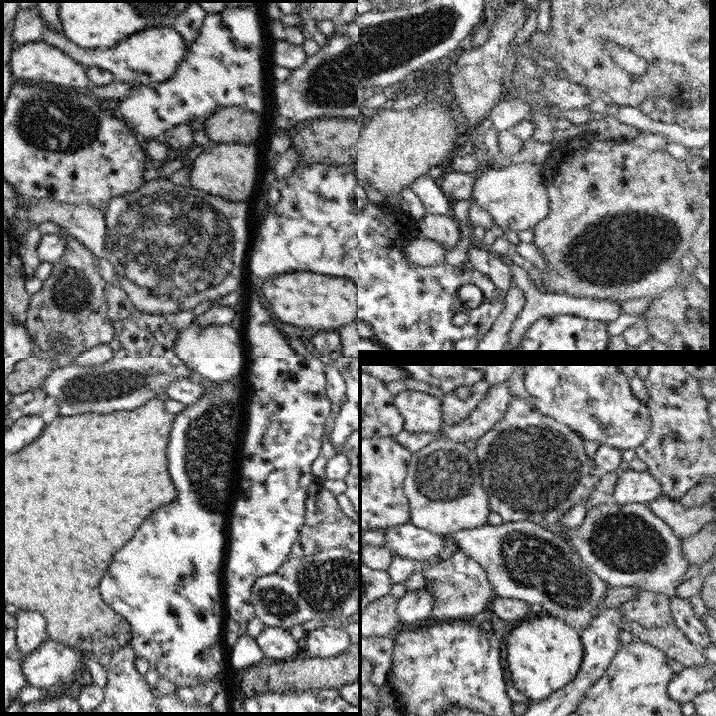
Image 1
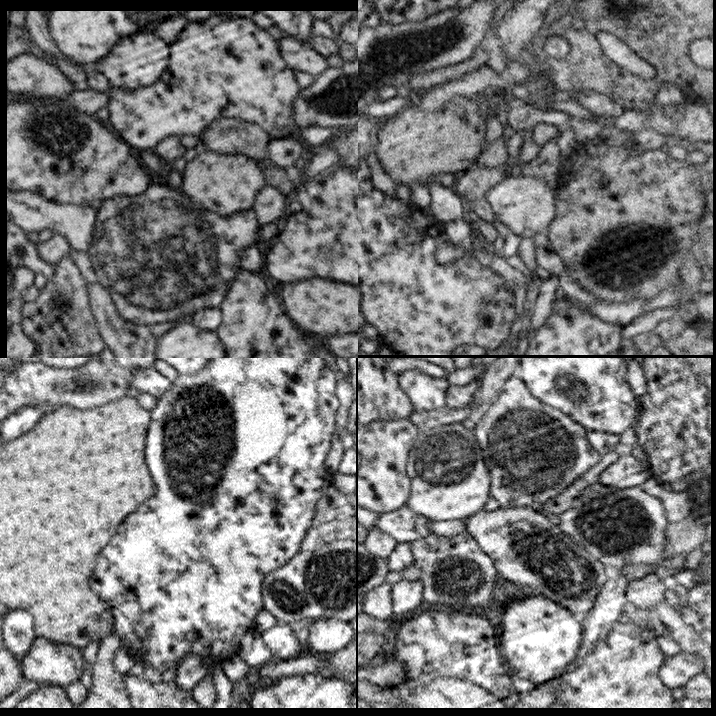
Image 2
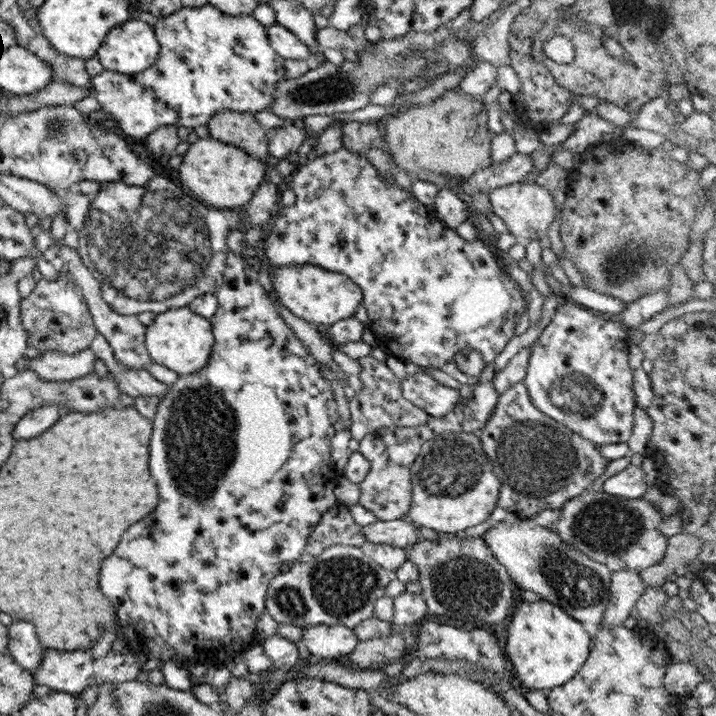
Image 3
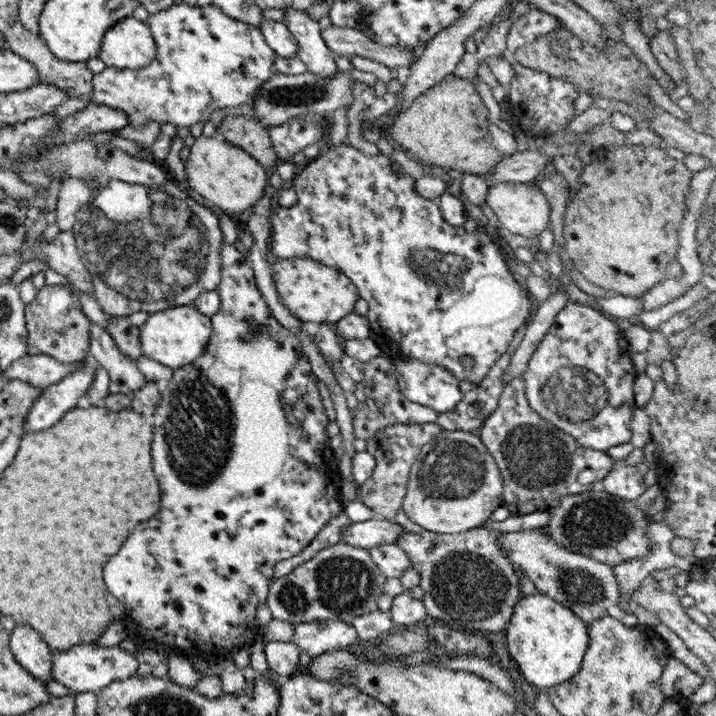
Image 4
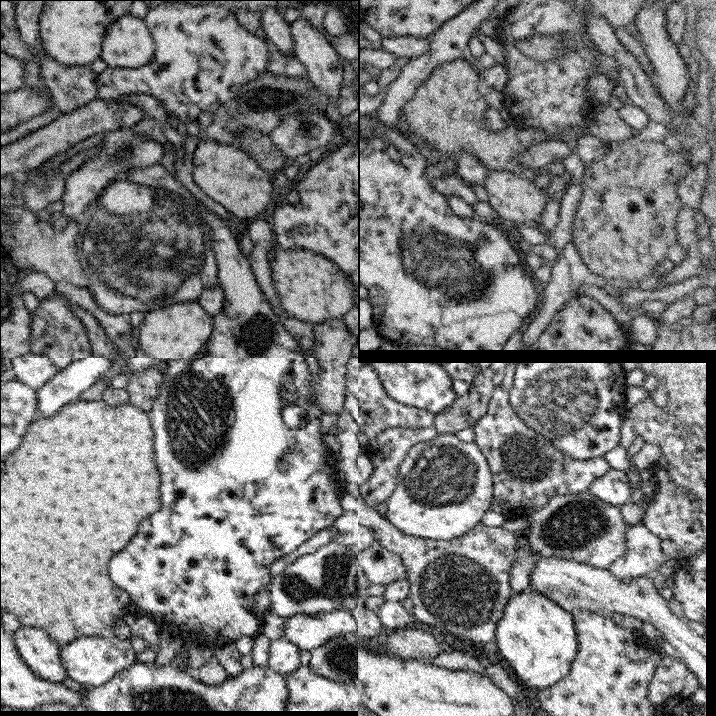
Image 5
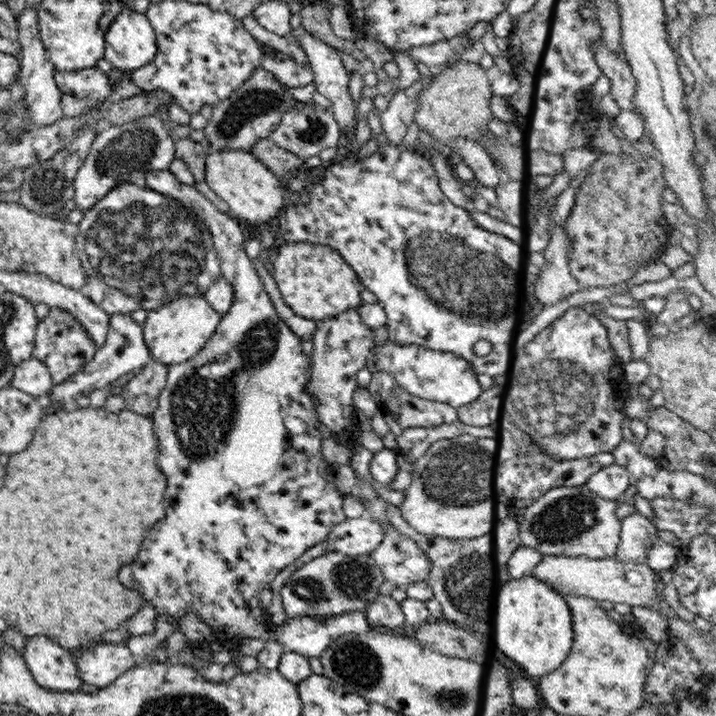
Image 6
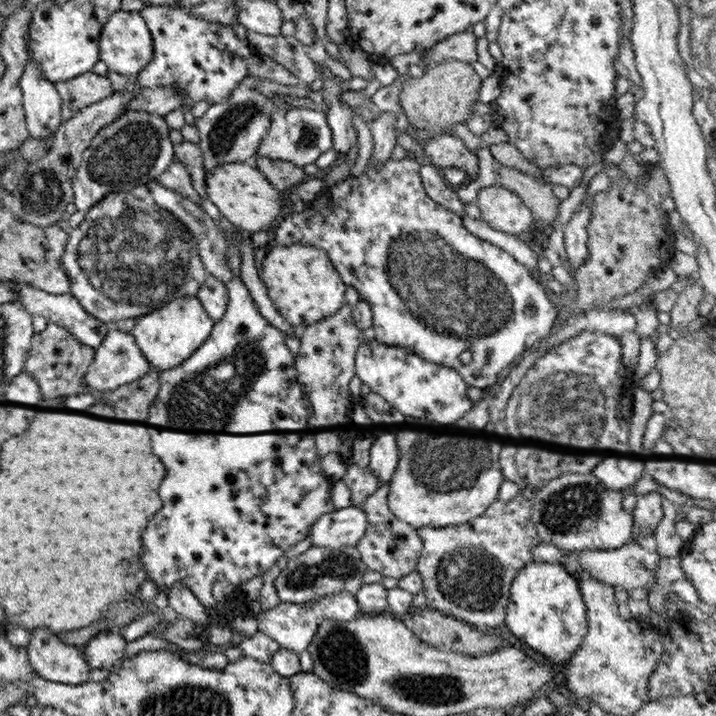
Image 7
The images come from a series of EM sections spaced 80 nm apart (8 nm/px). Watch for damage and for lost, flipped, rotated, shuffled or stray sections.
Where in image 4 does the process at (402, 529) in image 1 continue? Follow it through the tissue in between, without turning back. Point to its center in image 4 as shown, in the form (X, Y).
(377, 532)

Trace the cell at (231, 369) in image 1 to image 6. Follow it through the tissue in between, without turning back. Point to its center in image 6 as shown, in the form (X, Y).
(174, 333)

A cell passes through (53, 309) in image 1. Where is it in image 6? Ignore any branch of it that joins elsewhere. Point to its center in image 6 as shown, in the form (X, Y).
(61, 342)

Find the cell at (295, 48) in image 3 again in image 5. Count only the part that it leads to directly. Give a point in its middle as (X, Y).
(272, 20)

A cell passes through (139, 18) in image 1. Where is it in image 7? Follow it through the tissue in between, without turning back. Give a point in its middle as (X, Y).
(64, 37)

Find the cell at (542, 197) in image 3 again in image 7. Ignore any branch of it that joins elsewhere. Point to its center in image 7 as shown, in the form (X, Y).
(500, 209)

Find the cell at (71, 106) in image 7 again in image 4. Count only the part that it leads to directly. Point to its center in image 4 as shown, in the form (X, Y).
(75, 78)

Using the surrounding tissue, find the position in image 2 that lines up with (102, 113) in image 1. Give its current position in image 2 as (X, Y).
(95, 120)

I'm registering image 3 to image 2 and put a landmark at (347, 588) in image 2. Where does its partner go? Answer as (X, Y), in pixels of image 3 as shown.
(349, 596)

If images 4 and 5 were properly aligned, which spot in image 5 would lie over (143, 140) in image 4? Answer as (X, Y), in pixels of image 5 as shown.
(144, 140)

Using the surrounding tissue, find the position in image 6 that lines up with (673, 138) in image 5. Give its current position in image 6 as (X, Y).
(663, 146)

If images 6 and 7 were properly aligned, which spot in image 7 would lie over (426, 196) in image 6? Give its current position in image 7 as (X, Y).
(412, 201)

